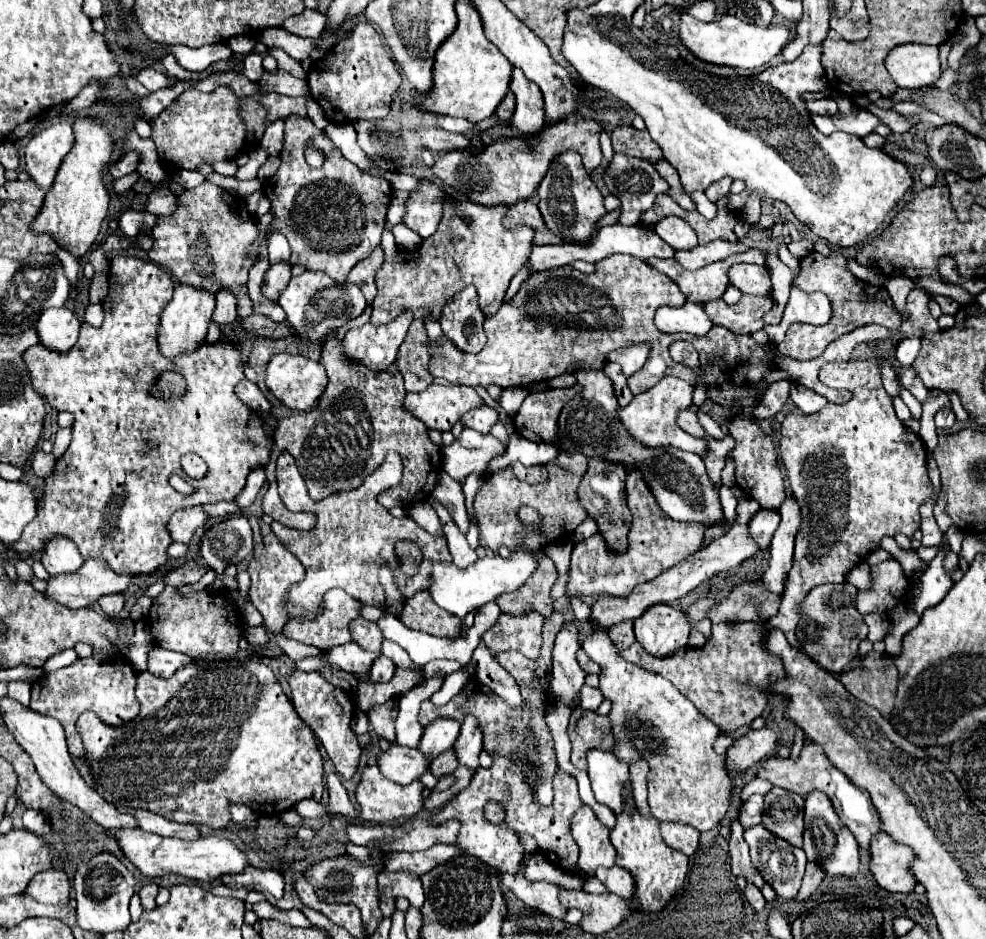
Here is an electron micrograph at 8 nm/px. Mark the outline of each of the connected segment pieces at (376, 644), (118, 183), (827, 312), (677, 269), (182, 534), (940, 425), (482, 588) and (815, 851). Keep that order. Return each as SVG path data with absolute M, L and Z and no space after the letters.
M355 618L351 624L351 636L353 640L367 652L381 654L381 644L383 644L383 632L375 622L369 622L365 618Z
M131 172L131 174L127 174L127 176L119 178L119 180L115 180L113 190L115 190L115 192L125 192L125 190L129 190L137 180L139 180L139 172Z
M795 280L791 284L791 296L783 314L783 320L777 326L765 326L763 330L769 336L771 344L779 344L793 322L809 322L813 326L823 326L831 320L831 304L825 294L805 294L797 288Z
M749 250L745 254L733 254L721 262L713 262L707 264L699 270L685 270L681 268L681 264L677 264L675 258L671 260L649 260L651 266L655 266L659 272L663 272L665 276L669 276L679 288L681 292L687 296L687 300L691 302L699 302L699 304L707 304L711 300L719 300L727 286L729 286L729 268L733 264L741 264L741 262L751 262L751 264L765 264L765 254L761 250Z
M195 506L195 508L183 508L183 510L177 510L171 520L169 520L169 534L175 542L183 542L183 544L189 544L195 530L205 526L207 522L207 512L201 508L201 506Z
M941 408L935 414L935 426L937 426L937 430L949 430L955 422L957 422L957 418L955 418L951 408Z
M519 548L509 558L487 556L461 570L455 562L437 562L431 570L431 584L427 586L433 602L457 618L465 618L467 612L479 610L483 604L495 600L503 592L517 590L537 568L537 560L531 550Z
M811 792L805 798L805 836L803 836L803 850L807 860L817 864L827 876L857 876L861 860L859 860L859 846L849 832L849 828L839 820L835 814L831 800L823 792Z

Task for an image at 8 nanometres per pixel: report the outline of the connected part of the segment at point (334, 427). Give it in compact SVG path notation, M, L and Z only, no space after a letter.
M331 332L327 342L323 344L321 364L327 370L329 384L311 412L299 414L301 420L281 418L279 426L273 434L273 452L271 462L265 466L265 476L269 482L269 490L263 496L263 512L269 514L275 522L283 526L309 530L315 526L315 516L307 512L291 512L281 504L277 494L277 480L275 480L275 466L281 452L289 452L295 458L295 464L307 484L311 500L319 502L329 494L341 490L353 490L361 484L361 480L375 470L385 452L395 450L403 458L403 480L379 494L379 504L391 510L393 506L413 506L417 502L429 500L429 490L433 488L441 468L441 450L431 442L427 436L425 424L417 420L407 408L403 408L405 388L403 376L397 364L391 364L385 372L373 372L369 368L361 368L361 364L353 364L345 356L345 348L341 348L341 340Z

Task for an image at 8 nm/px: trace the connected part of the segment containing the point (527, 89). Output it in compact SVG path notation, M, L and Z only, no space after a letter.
M515 68L511 78L511 92L517 98L517 108L513 112L511 126L527 136L539 134L545 128L541 90L537 88L537 84L529 82L519 68Z

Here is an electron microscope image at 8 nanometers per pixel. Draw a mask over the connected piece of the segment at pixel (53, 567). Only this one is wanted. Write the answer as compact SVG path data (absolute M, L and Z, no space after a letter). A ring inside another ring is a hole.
M57 536L53 538L45 552L43 552L43 566L51 576L59 576L59 574L69 574L75 572L77 568L81 568L81 564L85 562L83 556L79 554L77 546L73 544L73 540Z

